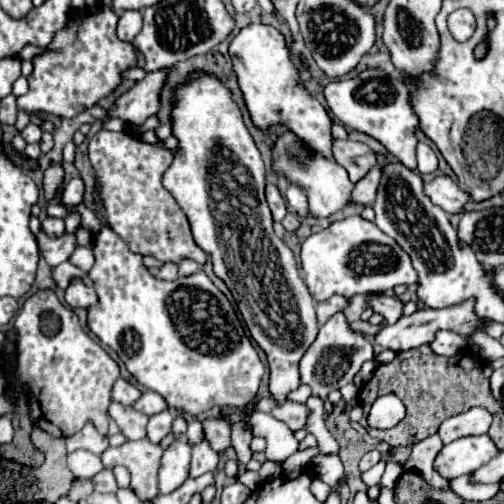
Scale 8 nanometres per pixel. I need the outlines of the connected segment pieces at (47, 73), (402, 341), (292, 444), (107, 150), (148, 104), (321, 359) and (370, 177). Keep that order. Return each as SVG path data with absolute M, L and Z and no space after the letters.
M100 6L94 14L88 14L90 10L78 14L70 14L68 28L60 30L54 36L54 42L48 46L48 52L42 56L36 56L34 62L34 72L28 76L30 90L18 98L18 110L24 110L28 114L54 114L60 118L72 118L78 112L86 110L88 106L94 106L100 98L106 98L122 80L122 72L126 68L136 66L136 50L128 42L118 42L116 36L116 22L118 14L114 14L110 8Z
M464 302L452 308L444 308L444 310L418 310L412 316L402 316L396 324L386 324L378 330L378 334L374 336L374 342L380 344L382 348L394 350L394 352L402 352L402 350L412 350L418 348L422 344L430 344L434 334L438 330L454 330L460 336L470 336L474 332L474 328L482 328L482 318L478 318L474 314L474 302Z
M254 410L248 420L248 428L254 436L266 438L268 446L264 454L268 460L284 462L288 456L292 456L298 450L298 440L292 436L292 430L284 422L276 420L266 412Z
M100 130L90 140L88 156L90 156L90 162L96 170L96 174L98 174L98 180L102 182L100 184L100 198L104 202L106 220L112 226L112 230L128 244L128 248L132 252L142 254L142 256L154 256L160 262L176 262L178 264L180 260L190 258L190 260L196 260L198 264L206 264L208 256L194 242L192 232L190 232L190 222L188 222L186 214L180 210L174 196L162 186L162 174L166 172L166 168L174 160L170 150L166 150L162 146L146 144L146 142L138 140L136 136L132 136L128 132Z
M166 68L146 74L114 102L114 106L108 110L108 116L120 118L126 124L142 124L146 118L154 116L160 106L160 88L166 80L166 74Z
M334 314L324 326L320 326L318 338L300 360L300 382L312 388L312 396L328 398L332 390L340 390L344 384L352 382L354 374L362 368L366 360L374 360L372 342L366 336L354 332L344 314Z
M374 166L362 180L356 182L352 194L350 194L350 202L352 204L360 204L360 206L368 206L374 202L376 198L376 190L378 190L378 182L380 182L380 166Z

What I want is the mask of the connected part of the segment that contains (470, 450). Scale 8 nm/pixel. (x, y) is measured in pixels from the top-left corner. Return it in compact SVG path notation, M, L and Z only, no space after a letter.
M464 436L458 438L438 452L434 460L434 470L444 478L456 478L462 474L472 474L484 466L490 458L498 454L498 448L490 436Z

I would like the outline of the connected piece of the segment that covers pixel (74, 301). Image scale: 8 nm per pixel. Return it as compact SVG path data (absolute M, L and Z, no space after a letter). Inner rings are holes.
M78 280L66 288L64 298L66 298L66 304L72 308L92 308L98 304L98 296L94 288L88 288Z

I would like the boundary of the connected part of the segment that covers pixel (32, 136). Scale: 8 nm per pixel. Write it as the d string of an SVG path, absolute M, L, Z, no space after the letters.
M28 124L20 134L22 134L22 138L24 138L28 144L32 144L32 142L40 142L42 130L40 130L36 124Z

